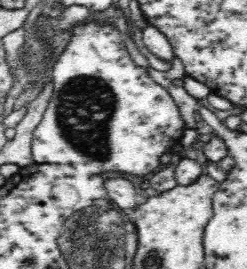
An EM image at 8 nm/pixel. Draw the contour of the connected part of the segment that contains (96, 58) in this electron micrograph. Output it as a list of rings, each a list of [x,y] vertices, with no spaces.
[[[87,18],[82,21],[74,22],[67,30],[69,30],[71,36],[68,39],[64,50],[57,54],[55,62],[52,66],[51,85],[53,85],[53,94],[49,98],[49,104],[41,118],[41,122],[37,124],[37,128],[33,130],[32,141],[32,155],[35,163],[59,163],[70,164],[81,172],[81,174],[97,174],[103,178],[103,186],[105,186],[105,180],[107,180],[107,170],[113,170],[113,172],[129,172],[135,176],[145,176],[149,172],[154,172],[159,166],[159,156],[165,154],[181,141],[183,131],[186,129],[185,121],[181,117],[179,108],[173,101],[173,98],[163,89],[158,83],[155,83],[151,76],[148,74],[147,69],[139,67],[129,56],[129,52],[125,47],[125,33],[123,34],[112,22],[109,20],[99,20]]]

